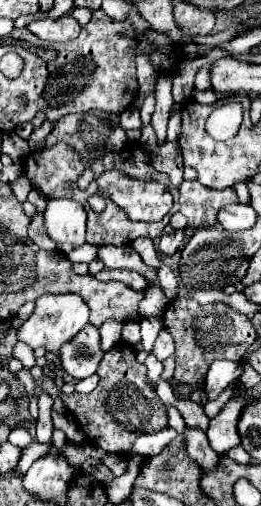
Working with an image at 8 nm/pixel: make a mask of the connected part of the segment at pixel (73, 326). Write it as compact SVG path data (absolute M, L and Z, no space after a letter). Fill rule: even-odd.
M60 293L60 295L42 295L36 301L36 309L30 319L18 329L18 339L28 343L30 347L44 347L48 353L56 353L58 349L74 337L88 323L88 305L76 293Z

